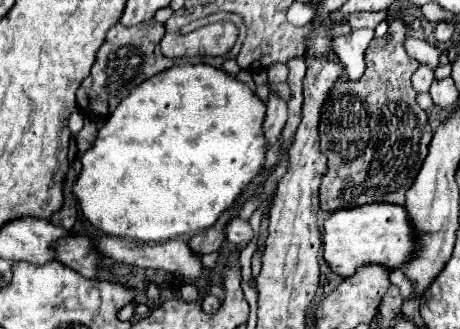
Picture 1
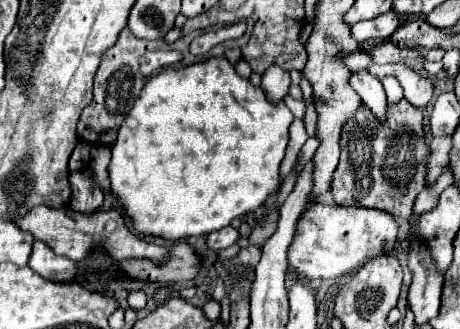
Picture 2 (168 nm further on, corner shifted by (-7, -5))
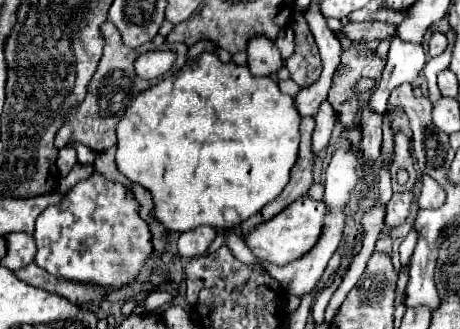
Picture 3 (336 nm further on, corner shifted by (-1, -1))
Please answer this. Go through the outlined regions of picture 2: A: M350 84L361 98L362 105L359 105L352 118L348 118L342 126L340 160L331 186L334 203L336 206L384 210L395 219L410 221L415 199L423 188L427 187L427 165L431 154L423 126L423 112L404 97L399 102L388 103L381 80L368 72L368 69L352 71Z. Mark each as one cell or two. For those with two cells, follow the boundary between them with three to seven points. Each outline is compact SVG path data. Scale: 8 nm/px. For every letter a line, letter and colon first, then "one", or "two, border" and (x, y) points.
A: two, border (388, 103), (385, 107), (383, 118), (378, 117), (364, 104), (362, 105)

